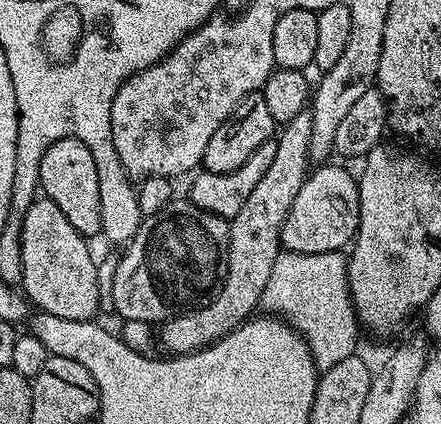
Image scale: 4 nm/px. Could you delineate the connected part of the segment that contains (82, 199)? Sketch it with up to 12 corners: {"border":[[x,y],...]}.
{"border":[[80,138],[54,140],[43,197],[79,234],[101,233],[98,168]]}

